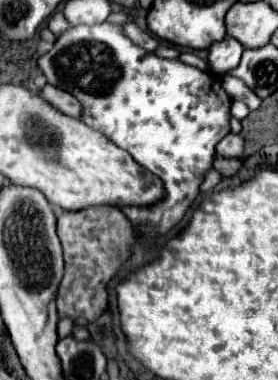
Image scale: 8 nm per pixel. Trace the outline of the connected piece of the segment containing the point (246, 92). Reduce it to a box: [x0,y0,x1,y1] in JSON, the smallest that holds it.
[223,74,261,110]

